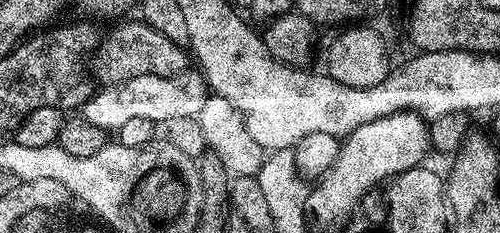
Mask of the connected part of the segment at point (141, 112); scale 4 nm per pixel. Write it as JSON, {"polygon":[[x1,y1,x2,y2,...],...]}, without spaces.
{"polygon":[[191,69,173,77,133,77,124,83,112,83,102,89,104,91,96,90,83,104,81,115,91,126,100,127,108,133,114,133,118,127,129,126,134,119,148,119,151,123,163,123,162,125,170,124,177,117,193,119,209,94,202,74]]}

